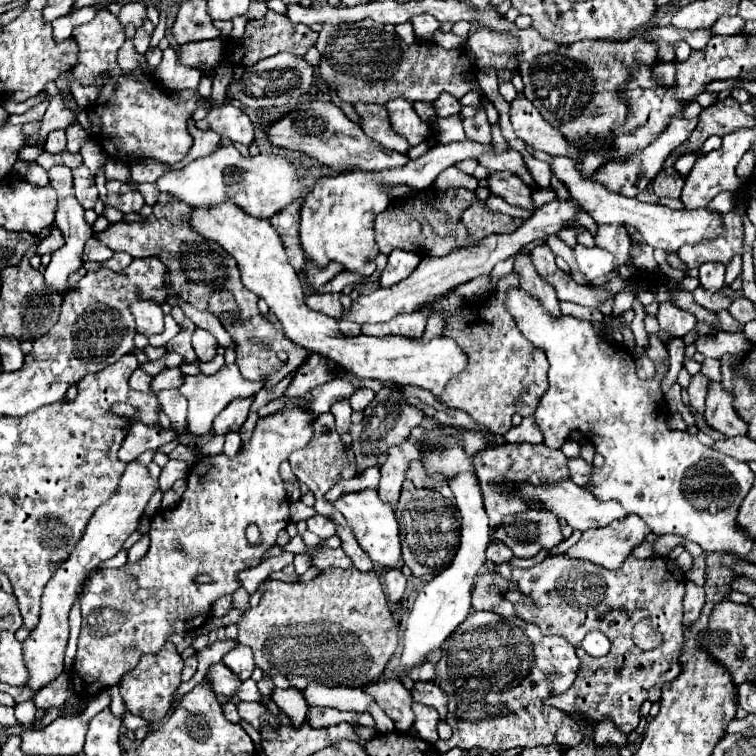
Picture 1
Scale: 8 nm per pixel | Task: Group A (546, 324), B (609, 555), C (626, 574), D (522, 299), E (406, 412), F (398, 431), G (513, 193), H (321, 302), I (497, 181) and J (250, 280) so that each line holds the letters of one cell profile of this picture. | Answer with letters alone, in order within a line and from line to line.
A D
B
C
E F
G I
H
J

